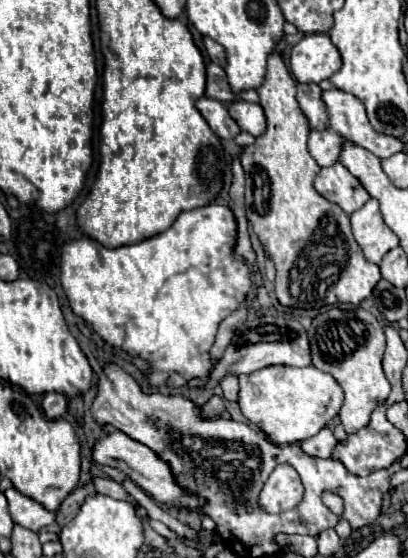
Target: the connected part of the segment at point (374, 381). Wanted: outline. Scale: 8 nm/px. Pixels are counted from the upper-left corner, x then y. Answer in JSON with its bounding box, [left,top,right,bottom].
[308,303,390,433]

